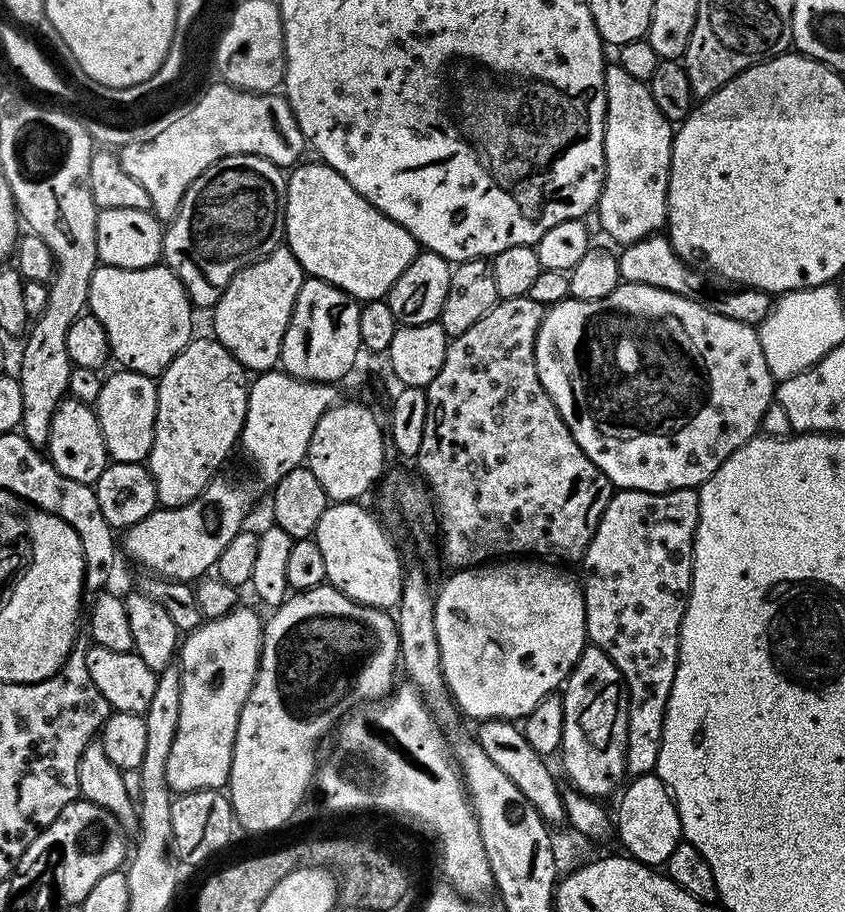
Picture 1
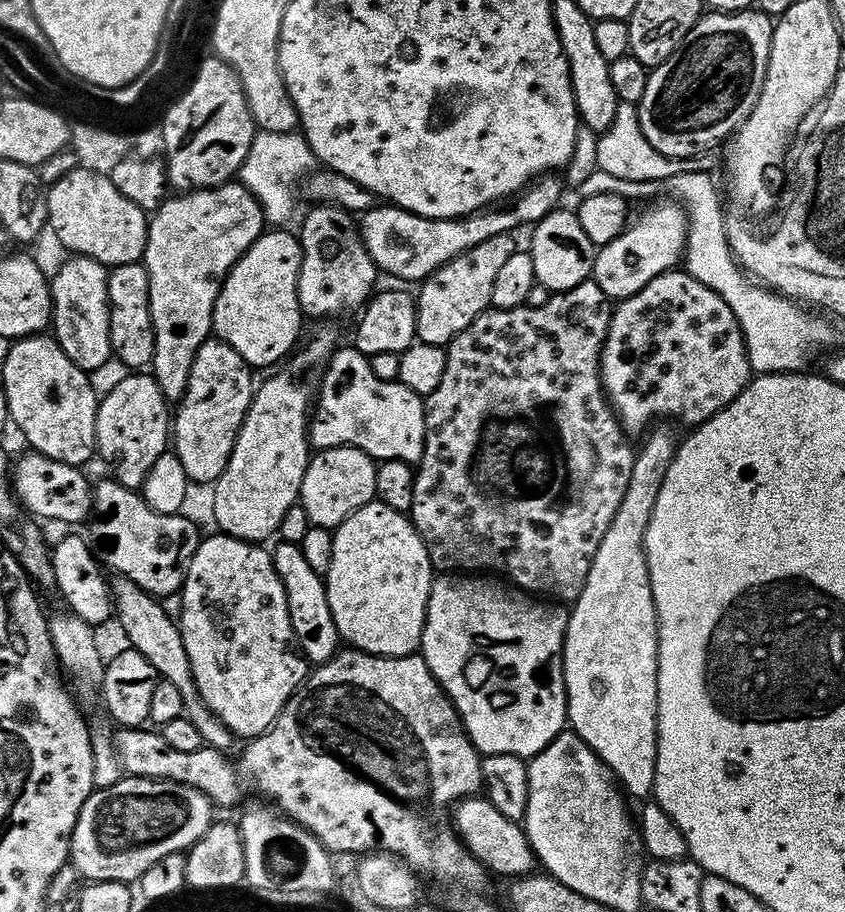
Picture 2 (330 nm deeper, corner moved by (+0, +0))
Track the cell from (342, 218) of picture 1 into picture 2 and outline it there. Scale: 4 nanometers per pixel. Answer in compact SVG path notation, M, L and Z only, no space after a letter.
M545 174L532 181L507 202L482 208L468 216L452 220L431 220L395 206L373 206L359 217L360 237L381 273L389 272L400 280L425 280L434 270L450 262L458 254L494 238L494 234L511 233L519 224L535 225L546 213L561 203L559 175Z

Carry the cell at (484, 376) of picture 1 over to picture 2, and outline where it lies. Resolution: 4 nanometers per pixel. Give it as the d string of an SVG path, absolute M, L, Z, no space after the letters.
M589 278L570 290L552 294L544 306L491 307L474 318L474 322L470 322L462 334L446 345L448 357L446 370L442 370L442 382L438 382L438 390L424 400L424 449L420 463L414 468L414 502L410 513L412 525L422 538L426 554L437 573L452 574L463 570L468 574L488 574L493 568L501 572L496 574L509 576L504 578L529 594L543 594L564 602L573 602L579 597L598 544L605 537L606 530L610 529L614 514L618 513L636 458L634 444L632 446L628 441L631 440L629 433L620 424L620 417L616 415L604 391L604 383L600 380L600 351L608 336L613 307L613 301L602 290L602 286Z

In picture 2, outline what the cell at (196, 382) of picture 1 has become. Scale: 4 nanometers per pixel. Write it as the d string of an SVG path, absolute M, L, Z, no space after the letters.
M209 338L201 344L192 363L192 369L188 375L188 385L184 391L184 397L178 402L174 419L170 424L170 444L174 449L178 462L182 462L182 470L186 470L189 481L193 485L211 485L226 470L230 462L230 454L234 450L234 442L240 427L244 421L244 415L252 404L254 380L252 384L253 369L247 362L234 351L229 344L225 344L219 338Z

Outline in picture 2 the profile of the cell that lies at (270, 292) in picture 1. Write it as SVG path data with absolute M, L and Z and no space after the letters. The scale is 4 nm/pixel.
M265 230L265 232L262 233L262 235L260 235L260 237L258 237L258 239L256 239L252 243L252 245L250 245L249 248L246 249L245 252L242 253L242 255L240 255L236 265L234 265L234 267L232 267L229 270L227 276L224 277L224 279L220 285L220 293L216 296L216 304L212 307L212 327L214 329L215 335L217 337L219 337L219 339L223 340L225 344L229 344L231 346L231 348L233 348L234 351L236 351L237 354L239 354L240 357L242 357L242 359L244 359L244 361L247 362L247 364L249 364L249 366L251 366L253 369L256 369L256 370L259 370L259 368L268 368L268 367L269 367L268 369L271 369L273 366L276 366L276 365L271 366L271 364L278 363L280 359L282 359L281 361L283 361L285 359L285 357L287 357L289 355L289 353L291 353L293 351L293 349L295 349L297 347L296 339L298 339L300 336L300 316L302 317L302 309L300 306L300 299L298 298L298 278L300 277L300 253L301 253L300 242L299 242L299 239L297 239L297 237L295 235L293 235L293 233L291 236L290 233L282 232L282 231L286 231L286 230Z

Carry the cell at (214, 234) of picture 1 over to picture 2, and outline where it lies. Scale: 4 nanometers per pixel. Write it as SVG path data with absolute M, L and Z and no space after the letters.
M239 182L220 184L217 188L197 188L185 191L183 194L176 194L176 197L165 199L164 203L156 209L148 225L148 244L144 247L142 263L148 269L148 305L152 311L152 328L156 331L156 345L150 365L151 375L155 376L157 386L162 390L165 401L179 402L184 397L184 391L188 385L188 375L192 369L192 363L196 352L201 344L209 339L212 327L212 307L216 304L216 296L220 293L220 285L229 270L236 265L238 258L249 248L252 243L266 230L266 219L264 211L256 200L254 194Z

